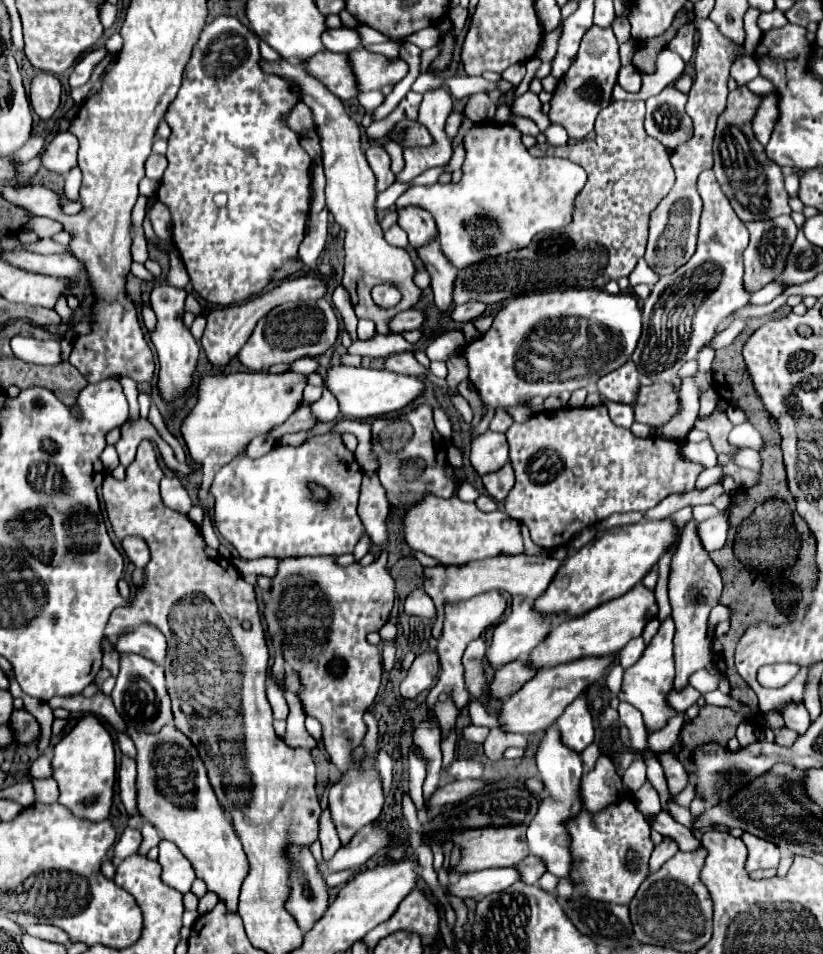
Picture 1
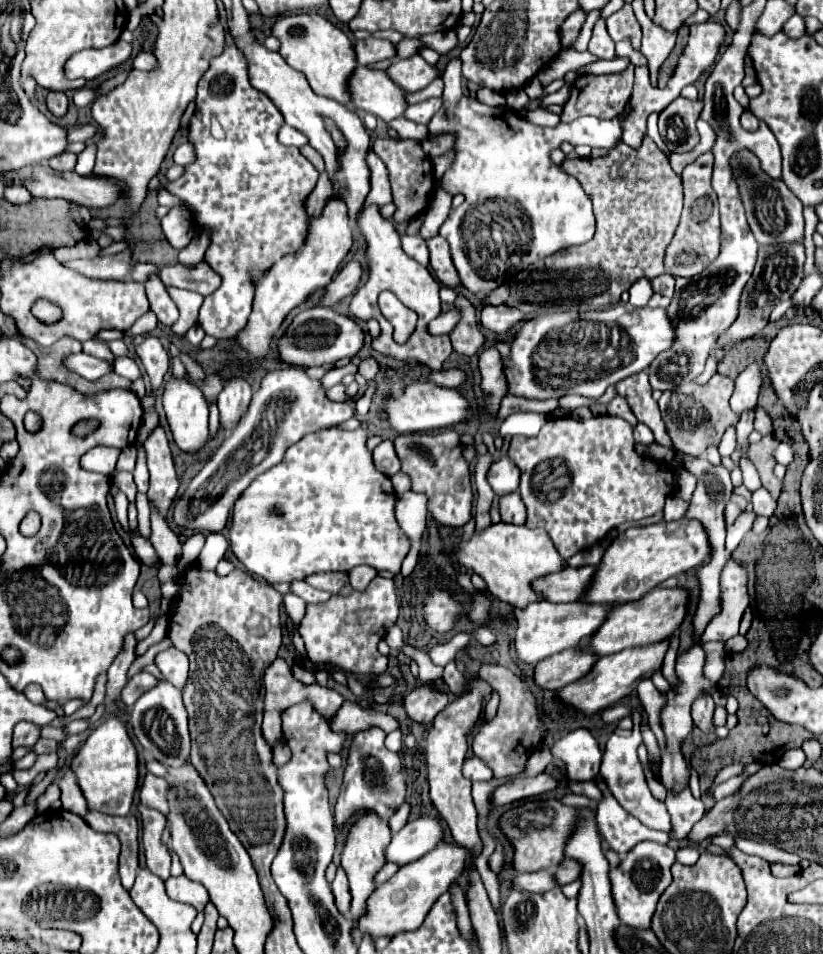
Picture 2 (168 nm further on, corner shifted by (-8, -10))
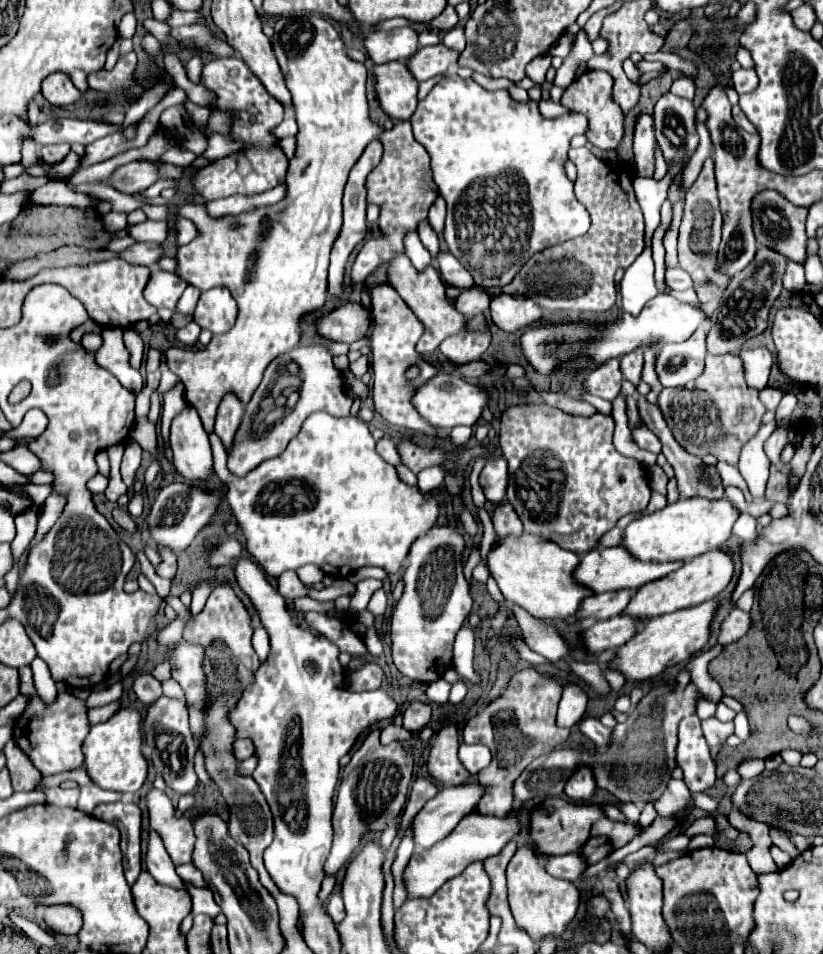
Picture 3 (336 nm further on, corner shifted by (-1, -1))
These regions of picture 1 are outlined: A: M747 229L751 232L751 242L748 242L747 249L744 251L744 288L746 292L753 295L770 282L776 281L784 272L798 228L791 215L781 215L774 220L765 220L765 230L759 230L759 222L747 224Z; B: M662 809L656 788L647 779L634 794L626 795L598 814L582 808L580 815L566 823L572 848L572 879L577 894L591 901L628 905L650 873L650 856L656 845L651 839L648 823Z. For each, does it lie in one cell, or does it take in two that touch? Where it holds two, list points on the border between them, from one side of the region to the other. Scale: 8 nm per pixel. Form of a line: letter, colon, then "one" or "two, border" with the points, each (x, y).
A: one
B: two, border (633, 796), (636, 807), (648, 820)

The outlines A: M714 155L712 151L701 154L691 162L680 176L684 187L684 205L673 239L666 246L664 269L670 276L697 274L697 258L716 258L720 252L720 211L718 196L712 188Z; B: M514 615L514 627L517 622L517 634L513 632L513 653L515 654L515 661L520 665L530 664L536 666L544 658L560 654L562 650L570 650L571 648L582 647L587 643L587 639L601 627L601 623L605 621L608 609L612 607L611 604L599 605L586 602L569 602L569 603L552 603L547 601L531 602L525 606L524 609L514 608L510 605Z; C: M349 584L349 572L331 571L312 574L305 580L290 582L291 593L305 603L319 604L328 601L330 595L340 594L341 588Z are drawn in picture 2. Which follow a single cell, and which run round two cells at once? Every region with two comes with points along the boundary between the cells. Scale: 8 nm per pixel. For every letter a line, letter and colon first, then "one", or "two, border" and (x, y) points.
A: one
B: one
C: two, border (303, 580), (313, 587), (327, 591), (330, 594)

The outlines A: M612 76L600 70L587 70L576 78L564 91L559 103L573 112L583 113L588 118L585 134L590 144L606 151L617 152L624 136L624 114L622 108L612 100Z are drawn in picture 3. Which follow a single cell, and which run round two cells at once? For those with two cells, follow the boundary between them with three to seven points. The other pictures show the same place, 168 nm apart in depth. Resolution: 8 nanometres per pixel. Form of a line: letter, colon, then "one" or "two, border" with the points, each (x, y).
A: one

